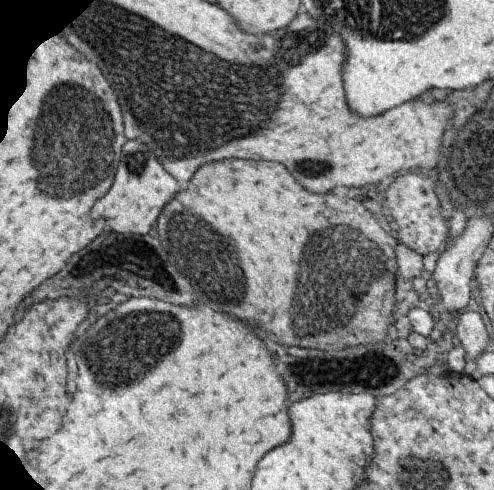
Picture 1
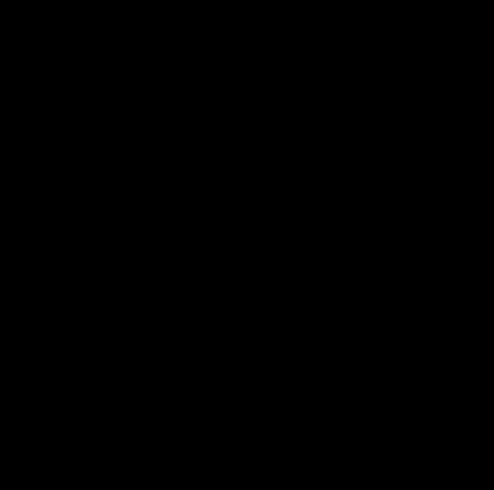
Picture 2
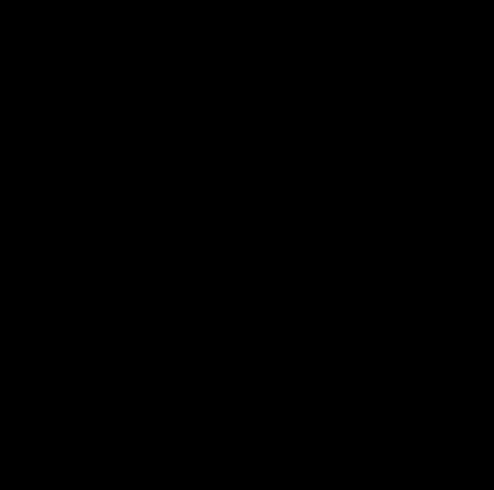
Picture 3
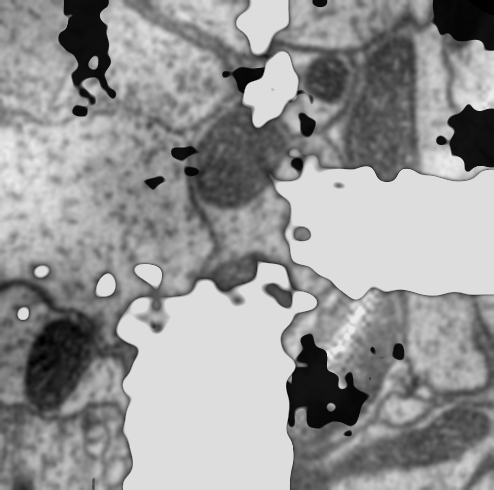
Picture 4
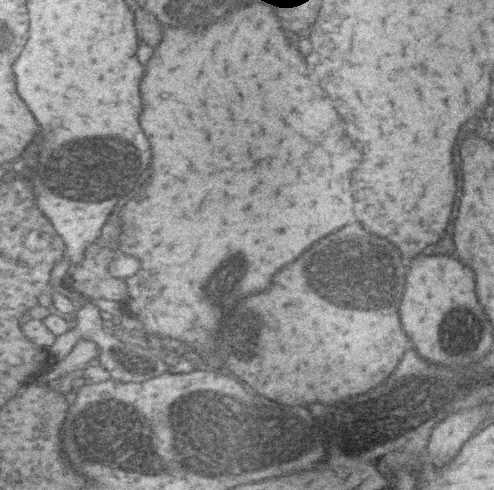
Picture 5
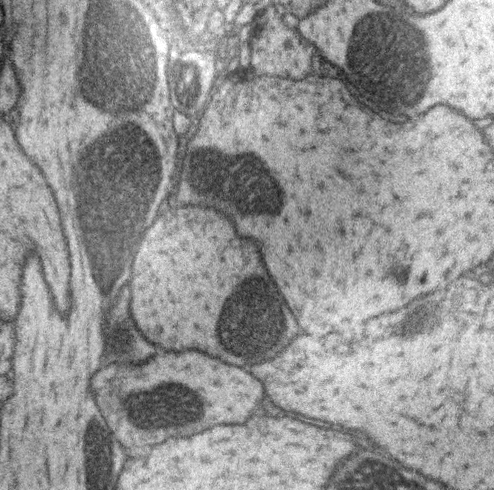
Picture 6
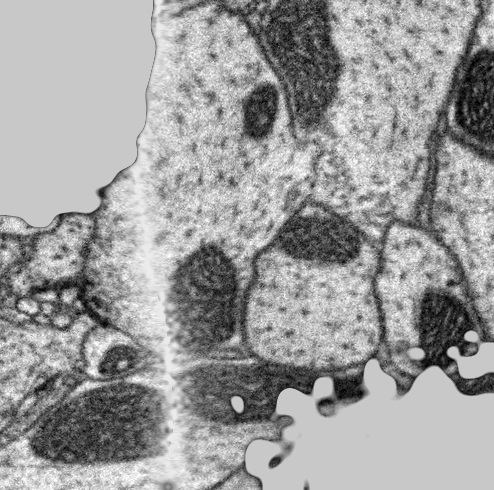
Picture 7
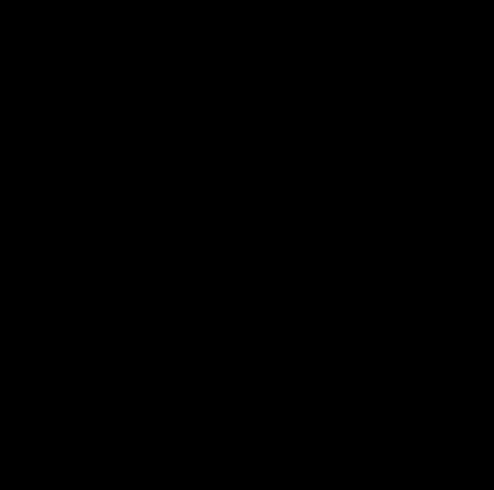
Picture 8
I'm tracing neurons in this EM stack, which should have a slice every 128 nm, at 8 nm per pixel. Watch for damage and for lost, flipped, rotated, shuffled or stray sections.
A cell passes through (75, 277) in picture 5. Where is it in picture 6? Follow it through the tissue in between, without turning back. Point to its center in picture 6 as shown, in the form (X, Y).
(275, 51)

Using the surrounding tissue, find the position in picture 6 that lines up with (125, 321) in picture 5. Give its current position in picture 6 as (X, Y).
(227, 82)

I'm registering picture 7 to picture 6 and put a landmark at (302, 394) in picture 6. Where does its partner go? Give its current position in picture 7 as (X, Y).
(394, 171)

